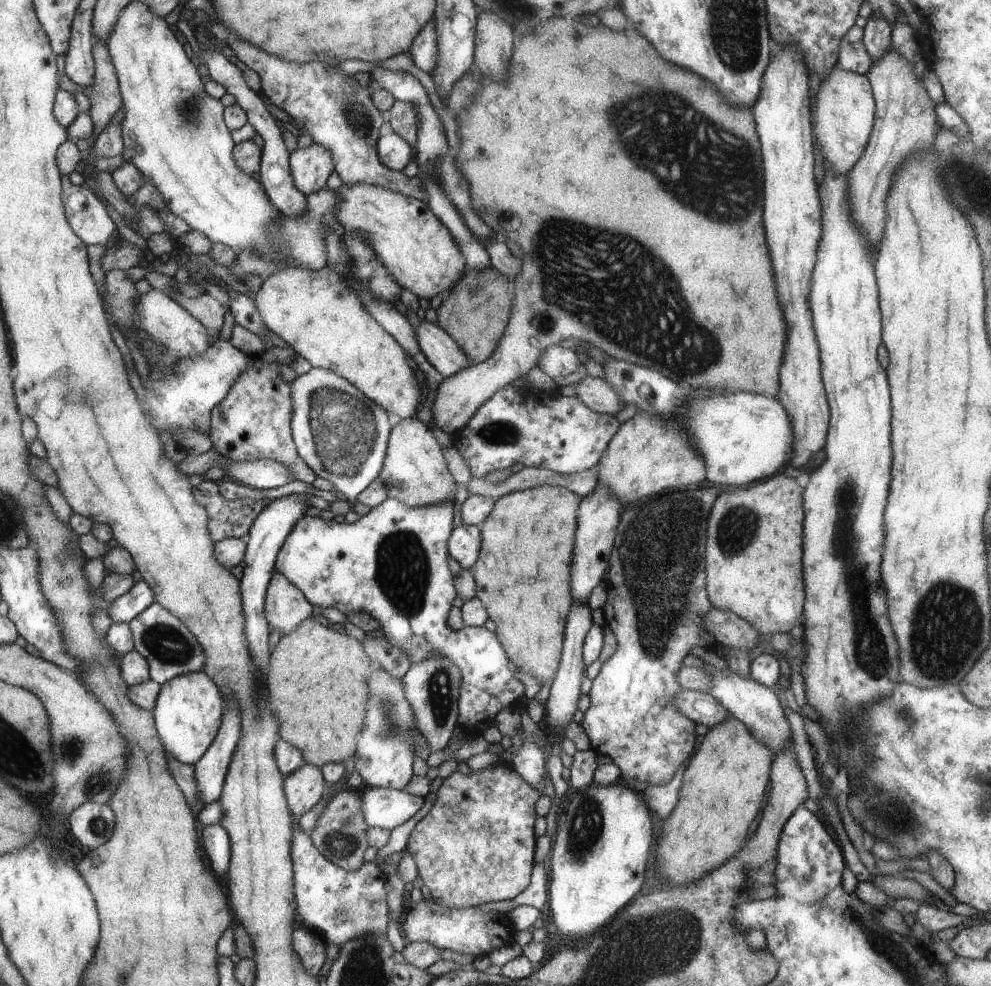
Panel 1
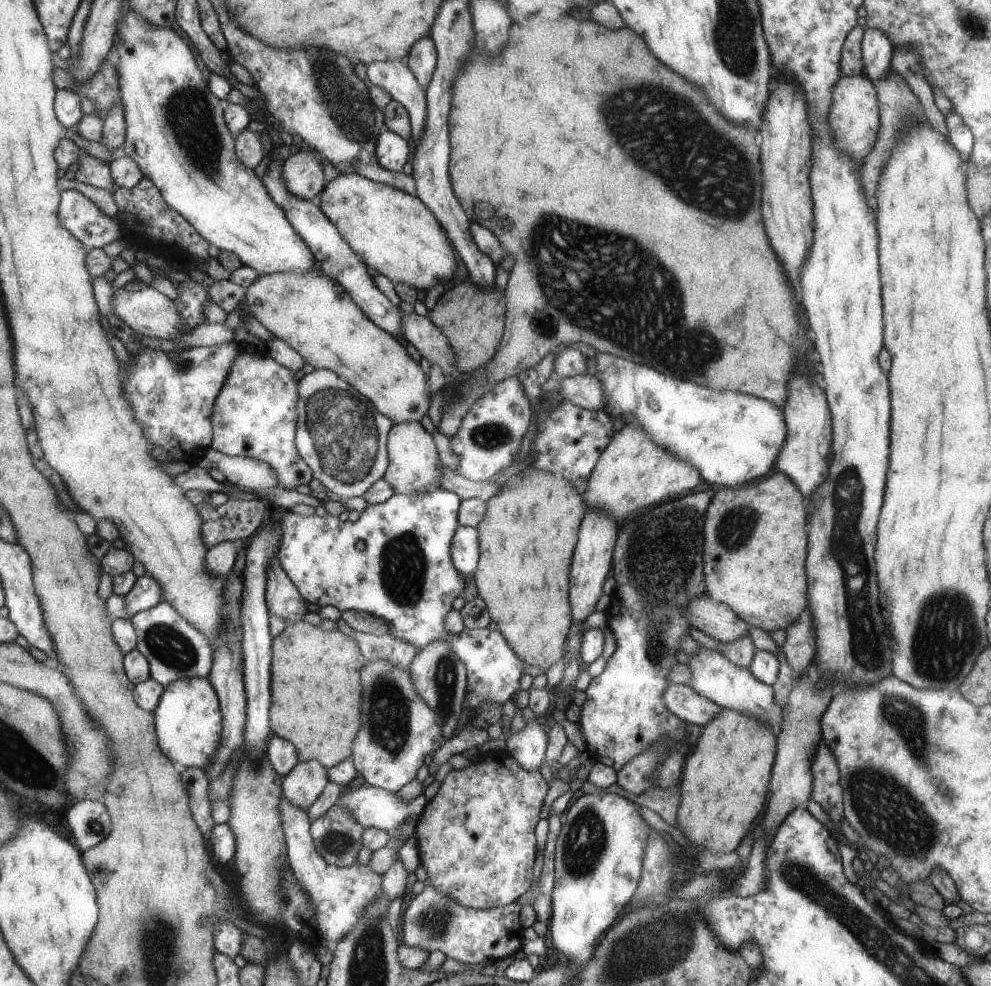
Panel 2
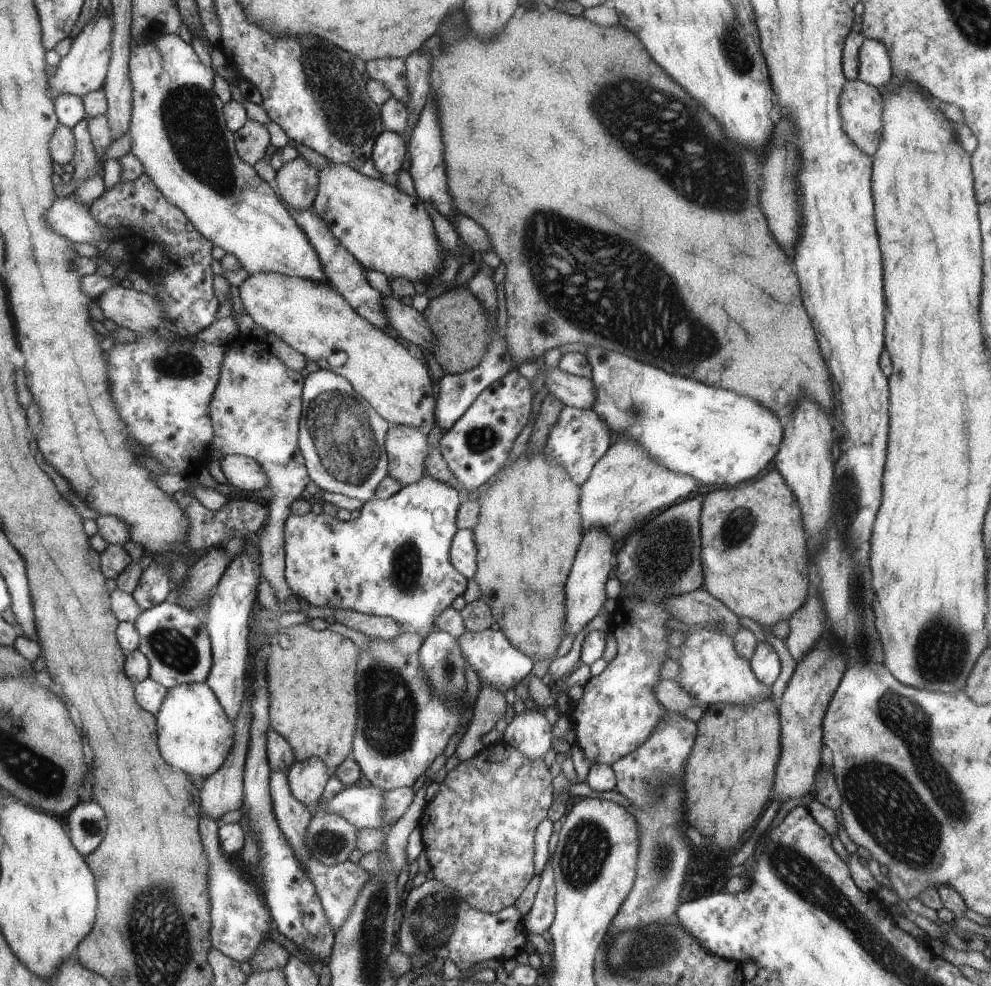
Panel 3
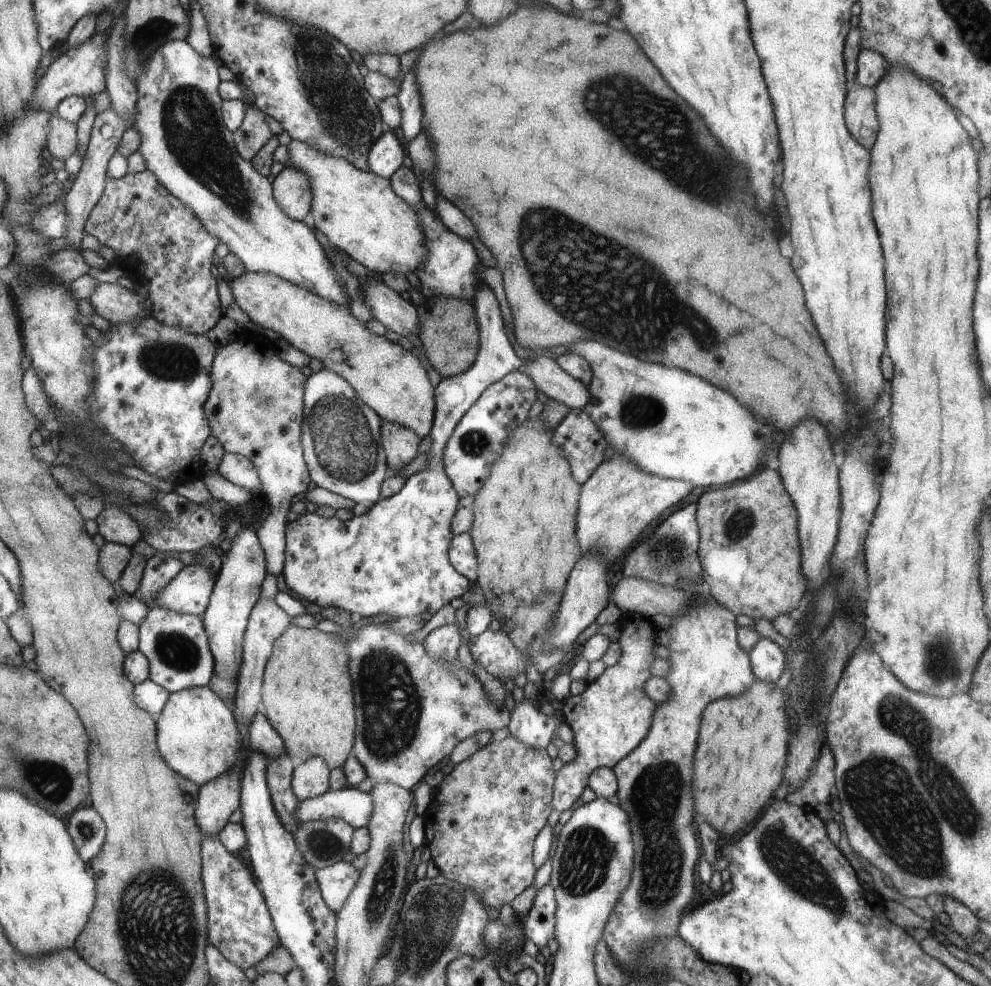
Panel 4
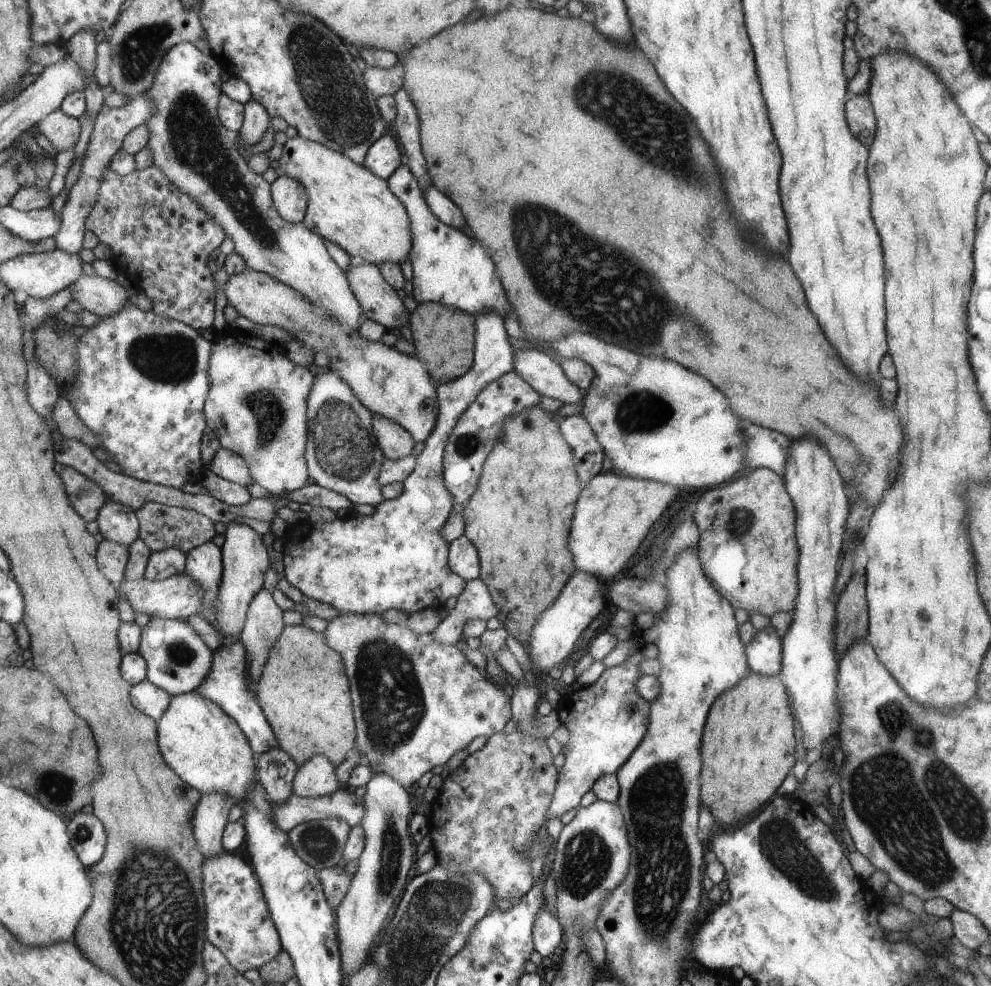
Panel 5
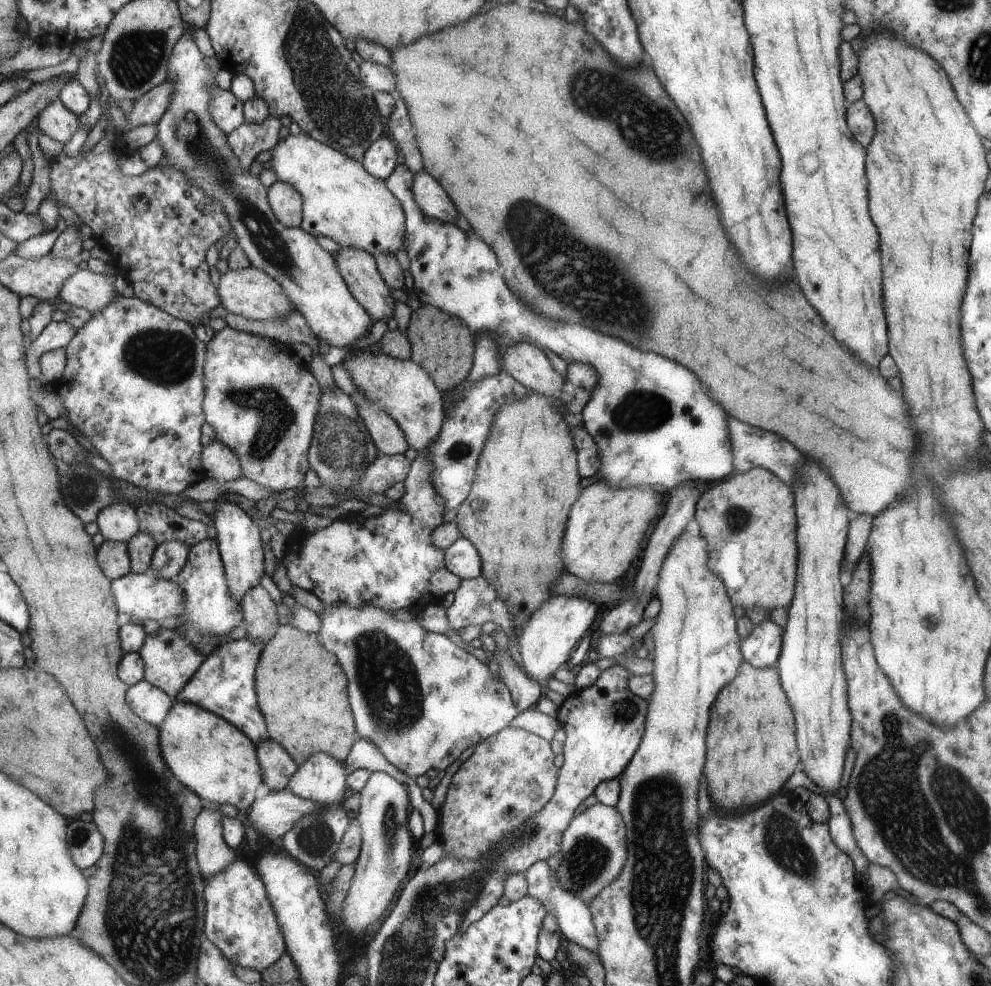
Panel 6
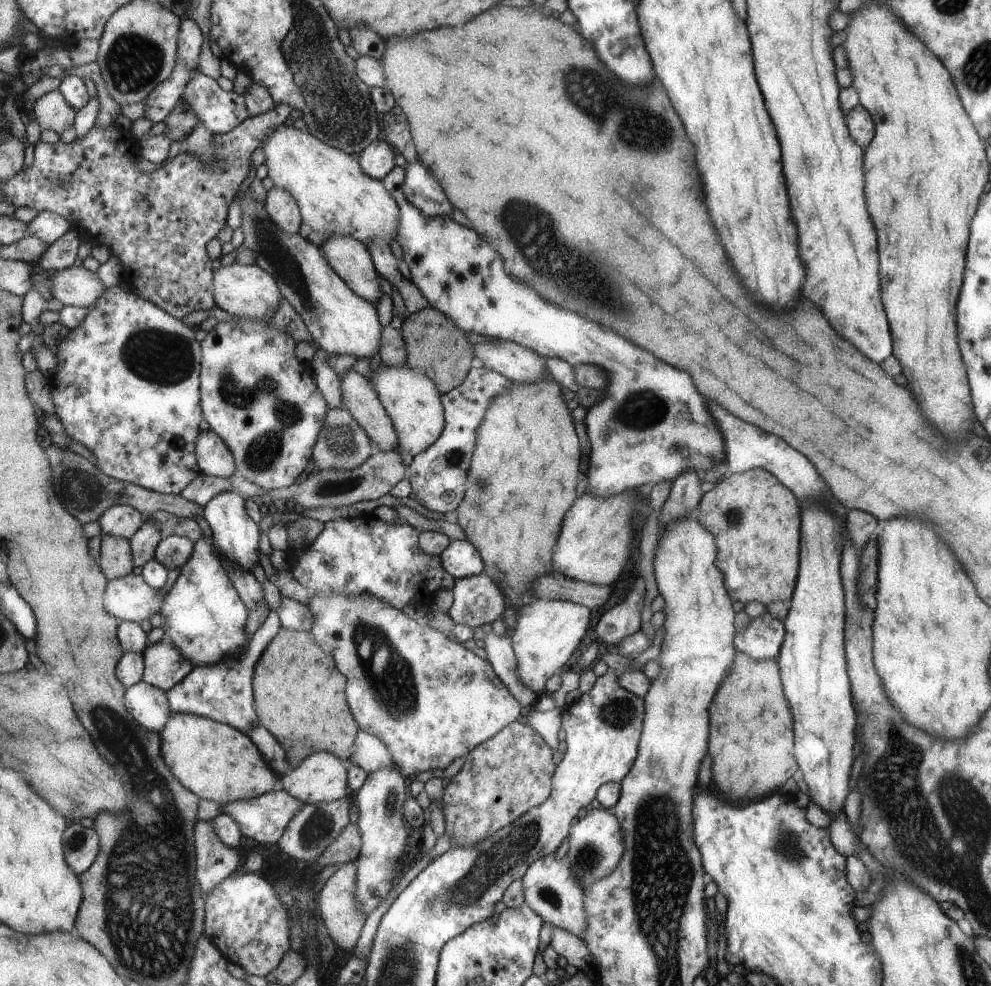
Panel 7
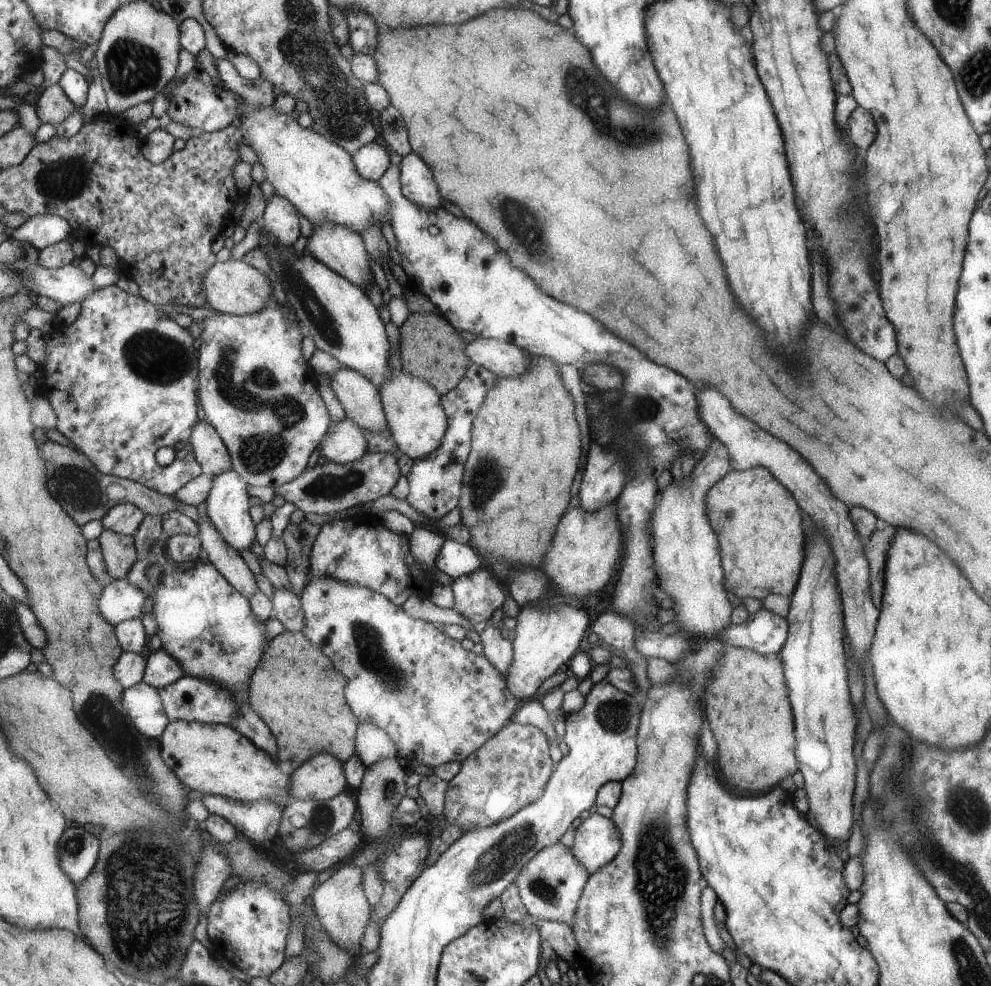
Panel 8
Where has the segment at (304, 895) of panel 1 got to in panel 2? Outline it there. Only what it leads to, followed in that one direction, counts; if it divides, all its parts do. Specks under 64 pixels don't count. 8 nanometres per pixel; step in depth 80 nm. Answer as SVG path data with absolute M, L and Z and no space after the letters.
M284 796L281 799L280 812L285 830L287 864L293 872L293 878L301 884L314 908L313 915L321 939L328 944L340 942L360 922L365 911L381 898L382 877L370 865L337 867L328 864L316 850L307 812L294 806Z

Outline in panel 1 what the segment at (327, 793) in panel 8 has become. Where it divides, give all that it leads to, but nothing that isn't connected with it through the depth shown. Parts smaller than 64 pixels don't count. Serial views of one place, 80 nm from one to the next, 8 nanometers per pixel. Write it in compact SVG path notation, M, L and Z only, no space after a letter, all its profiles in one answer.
M308 764L286 776L287 802L295 819L314 808L323 798L328 782L320 767Z

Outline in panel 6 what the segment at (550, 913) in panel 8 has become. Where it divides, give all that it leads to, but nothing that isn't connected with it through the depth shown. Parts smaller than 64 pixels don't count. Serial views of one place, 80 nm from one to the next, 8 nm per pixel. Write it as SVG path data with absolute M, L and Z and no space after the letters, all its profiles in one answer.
M540 861L531 866L526 871L527 882L529 884L528 895L539 898L546 907L547 912L552 911L556 915L560 933L569 942L575 942L578 946L598 954L600 946L600 938L597 935L597 928L594 923L594 918L591 914L591 909L585 905L582 899L577 895L573 895L569 891L565 891L559 885L559 875L550 877L550 868L546 861Z

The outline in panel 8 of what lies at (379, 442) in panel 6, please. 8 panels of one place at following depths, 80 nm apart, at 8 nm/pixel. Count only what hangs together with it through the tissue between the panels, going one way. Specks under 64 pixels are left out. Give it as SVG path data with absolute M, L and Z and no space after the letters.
M342 367L330 376L332 388L348 419L368 433L390 430L379 388L372 380L348 367Z

